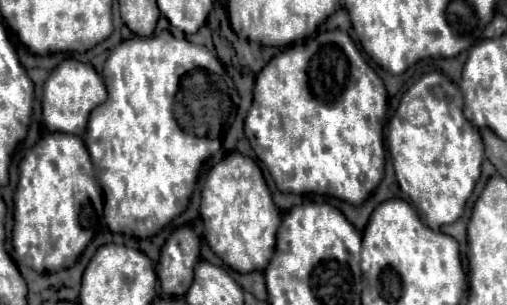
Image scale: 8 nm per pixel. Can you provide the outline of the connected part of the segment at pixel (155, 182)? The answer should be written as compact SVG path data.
M163 31L151 37L131 37L119 43L107 57L101 75L107 85L109 97L105 103L93 109L85 131L85 143L96 172L97 183L104 195L103 217L113 233L145 239L163 229L171 219L179 217L189 205L199 171L211 156L210 149L215 151L222 148L220 139L195 137L181 129L173 117L173 99L179 89L181 77L199 65L195 63L195 59L201 59L203 65L205 59L211 61L211 55L213 53L205 47L193 45L185 39L175 39L169 31Z

